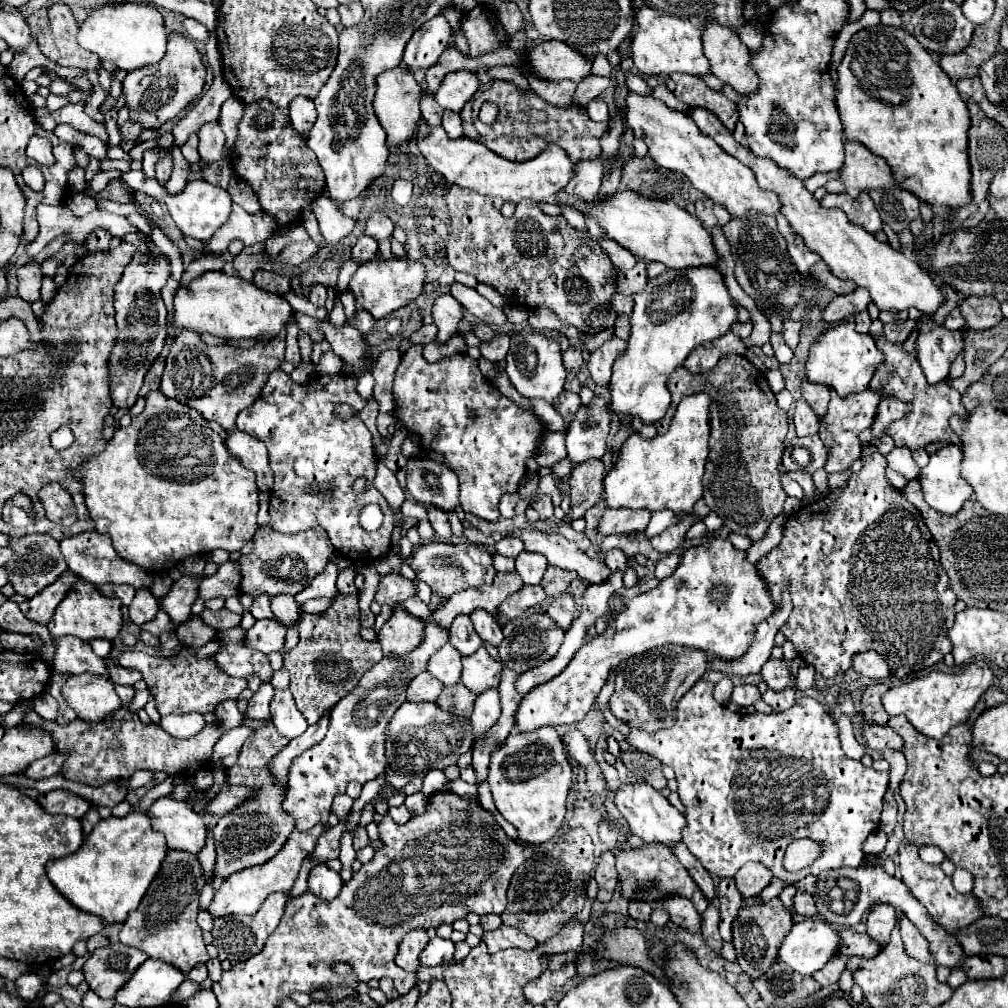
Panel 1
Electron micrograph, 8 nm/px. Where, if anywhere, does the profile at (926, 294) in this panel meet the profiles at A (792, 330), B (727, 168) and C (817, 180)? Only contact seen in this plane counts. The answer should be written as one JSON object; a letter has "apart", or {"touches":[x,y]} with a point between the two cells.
{"A":"apart","B":{"touches":[737,159]},"C":{"touches":[807,188]}}

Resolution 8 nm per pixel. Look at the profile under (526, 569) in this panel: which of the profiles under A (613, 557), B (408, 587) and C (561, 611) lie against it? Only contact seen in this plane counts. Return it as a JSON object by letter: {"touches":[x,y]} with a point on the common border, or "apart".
{"A":"apart","B":"apart","C":"apart"}

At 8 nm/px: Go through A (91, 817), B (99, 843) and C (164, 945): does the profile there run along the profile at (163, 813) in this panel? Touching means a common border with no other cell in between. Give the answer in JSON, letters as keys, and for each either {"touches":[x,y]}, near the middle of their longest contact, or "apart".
{"A":"apart","B":{"touches":[157,831]},"C":{"touches":[183,851]}}

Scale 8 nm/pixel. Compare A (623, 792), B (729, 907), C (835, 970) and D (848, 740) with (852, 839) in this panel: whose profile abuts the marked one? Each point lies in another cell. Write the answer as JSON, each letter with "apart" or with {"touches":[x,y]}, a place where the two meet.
{"A":{"touches":[684,824]},"B":{"touches":[725,877]},"C":"apart","D":{"touches":[841,746]}}

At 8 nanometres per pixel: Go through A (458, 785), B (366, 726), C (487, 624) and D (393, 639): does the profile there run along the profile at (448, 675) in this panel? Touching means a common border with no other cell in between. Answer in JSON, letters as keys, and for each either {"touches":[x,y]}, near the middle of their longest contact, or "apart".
{"A":"apart","B":{"touches":[434,653]},"C":"apart","D":"apart"}

